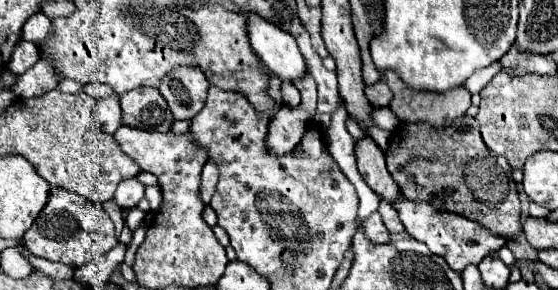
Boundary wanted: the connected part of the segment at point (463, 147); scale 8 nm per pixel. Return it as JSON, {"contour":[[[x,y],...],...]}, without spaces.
{"contour":[[[464,115],[458,123],[452,123],[442,131],[424,123],[402,125],[390,137],[386,165],[406,199],[464,215],[490,229],[494,235],[508,237],[506,241],[512,241],[512,237],[522,233],[520,199],[512,169],[504,157],[486,151],[476,119]]]}

